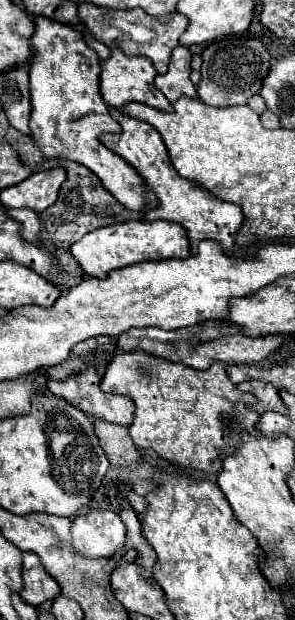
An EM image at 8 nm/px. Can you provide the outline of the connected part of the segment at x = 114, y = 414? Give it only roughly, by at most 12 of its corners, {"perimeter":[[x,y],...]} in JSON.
{"perimeter":[[95,366],[65,380],[53,394],[107,422],[131,424],[133,400],[101,392]]}

